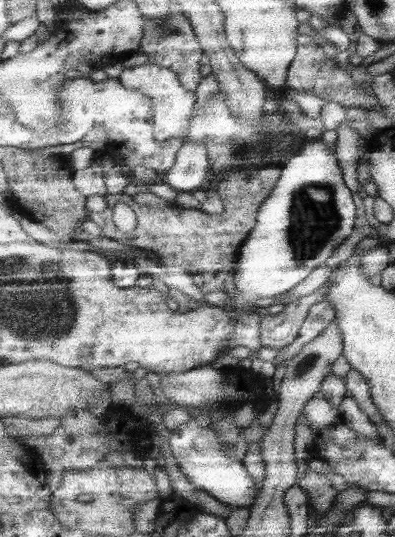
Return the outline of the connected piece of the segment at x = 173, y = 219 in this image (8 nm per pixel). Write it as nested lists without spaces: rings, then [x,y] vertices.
[[[279,164],[279,166],[259,168],[257,172],[237,172],[237,174],[231,174],[229,178],[221,180],[219,194],[225,202],[225,210],[219,216],[205,214],[203,210],[195,210],[195,208],[181,208],[177,204],[169,204],[169,206],[161,206],[161,208],[147,206],[147,204],[135,202],[127,194],[111,194],[111,196],[105,196],[107,210],[91,212],[89,220],[101,228],[101,236],[117,240],[117,236],[113,236],[115,206],[119,202],[129,204],[139,216],[139,226],[131,236],[121,238],[121,242],[125,242],[129,246],[139,246],[143,250],[151,250],[155,256],[159,256],[163,266],[165,264],[179,266],[189,274],[201,274],[205,278],[205,284],[201,286],[203,294],[219,292],[219,290],[227,288],[227,280],[229,280],[231,272],[235,272],[235,266],[239,264],[241,248],[245,246],[243,242],[247,240],[249,232],[255,228],[259,210],[271,196],[271,190],[275,188],[275,184],[281,180],[281,172],[283,172],[283,166]]]

